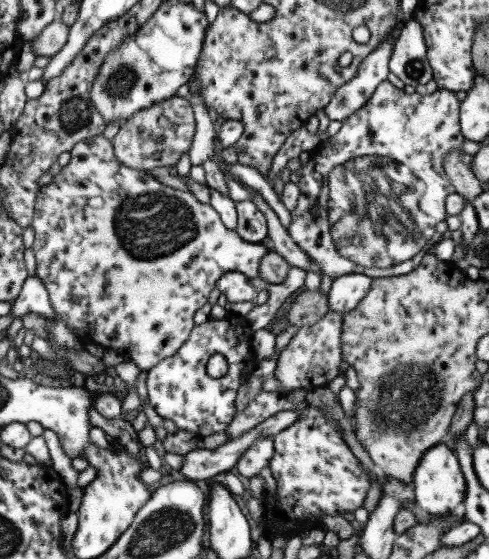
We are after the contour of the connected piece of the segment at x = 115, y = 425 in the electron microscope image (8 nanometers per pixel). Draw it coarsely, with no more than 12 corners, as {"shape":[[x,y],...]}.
{"shape":[[91,405],[88,418],[92,426],[123,444],[141,463],[149,467],[132,424],[121,416],[110,420]]}

